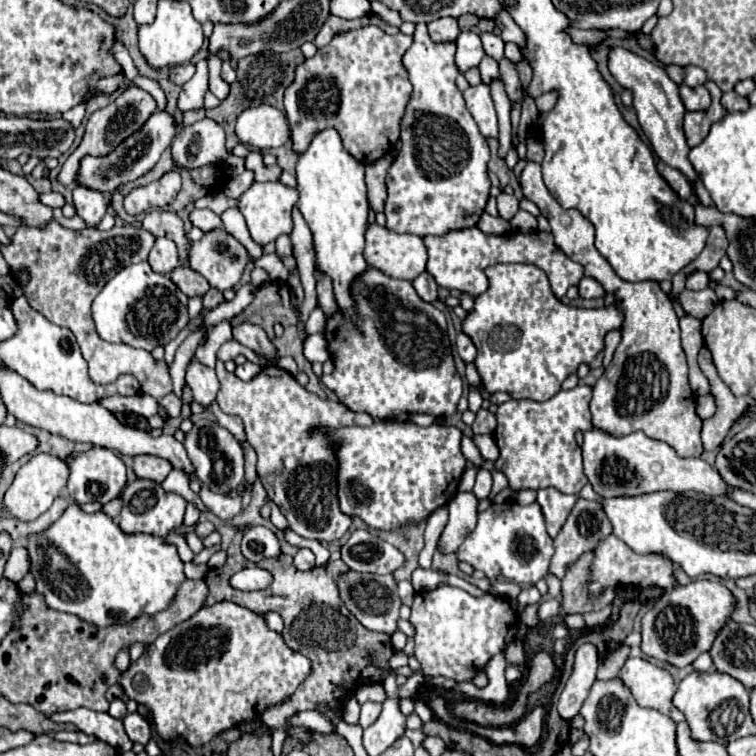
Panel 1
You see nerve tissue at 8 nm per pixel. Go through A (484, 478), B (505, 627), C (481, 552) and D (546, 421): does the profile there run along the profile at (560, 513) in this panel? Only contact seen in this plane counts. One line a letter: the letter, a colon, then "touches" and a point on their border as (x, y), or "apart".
A: apart
B: apart
C: touches (544, 520)
D: touches (557, 490)

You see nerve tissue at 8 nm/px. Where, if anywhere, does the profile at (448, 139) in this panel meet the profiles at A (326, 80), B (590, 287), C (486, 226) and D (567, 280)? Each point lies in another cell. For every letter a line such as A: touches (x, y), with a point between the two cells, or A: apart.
A: touches (409, 82)
B: apart
C: touches (479, 217)
D: touches (448, 232)

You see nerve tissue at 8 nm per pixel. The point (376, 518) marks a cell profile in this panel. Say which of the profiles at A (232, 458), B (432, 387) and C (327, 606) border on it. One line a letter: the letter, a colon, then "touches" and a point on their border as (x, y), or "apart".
A: apart
B: touches (383, 420)
C: apart

